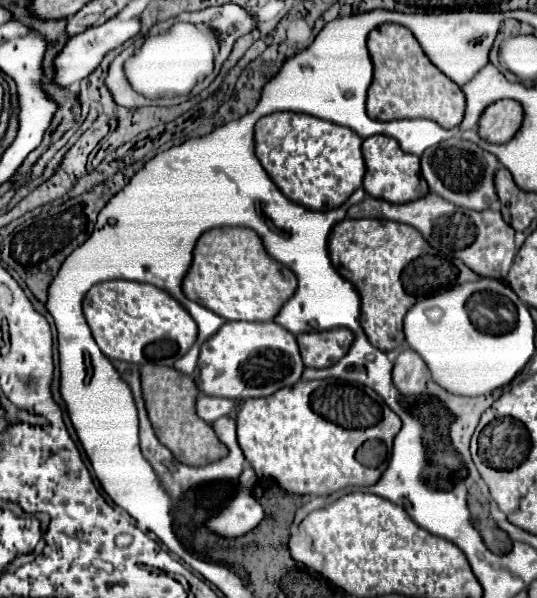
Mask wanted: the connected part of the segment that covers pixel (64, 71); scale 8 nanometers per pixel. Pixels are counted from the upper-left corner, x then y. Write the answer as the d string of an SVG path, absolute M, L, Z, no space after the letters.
M134 17L134 19L128 19L128 21L116 21L116 19L110 19L108 23L100 25L100 27L90 27L86 29L84 33L68 39L68 43L64 45L64 49L56 55L54 59L54 81L58 87L62 89L72 89L76 87L82 79L86 79L90 73L94 73L98 67L100 67L100 61L116 47L124 45L128 39L132 39L136 33L140 31L140 21Z

